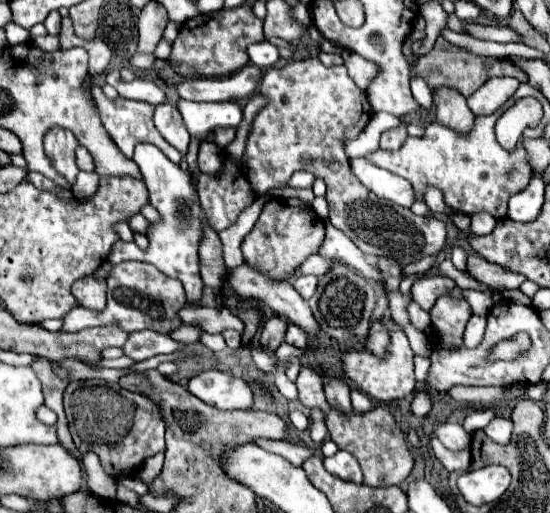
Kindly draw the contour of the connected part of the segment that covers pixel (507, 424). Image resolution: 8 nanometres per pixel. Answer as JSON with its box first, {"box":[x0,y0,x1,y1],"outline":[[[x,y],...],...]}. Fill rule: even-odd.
{"box":[486,417,512,445],"outline":[[[496,417],[494,421],[490,421],[490,425],[486,427],[486,435],[496,441],[498,445],[508,445],[510,435],[512,435],[512,421],[504,419],[504,417]]]}

